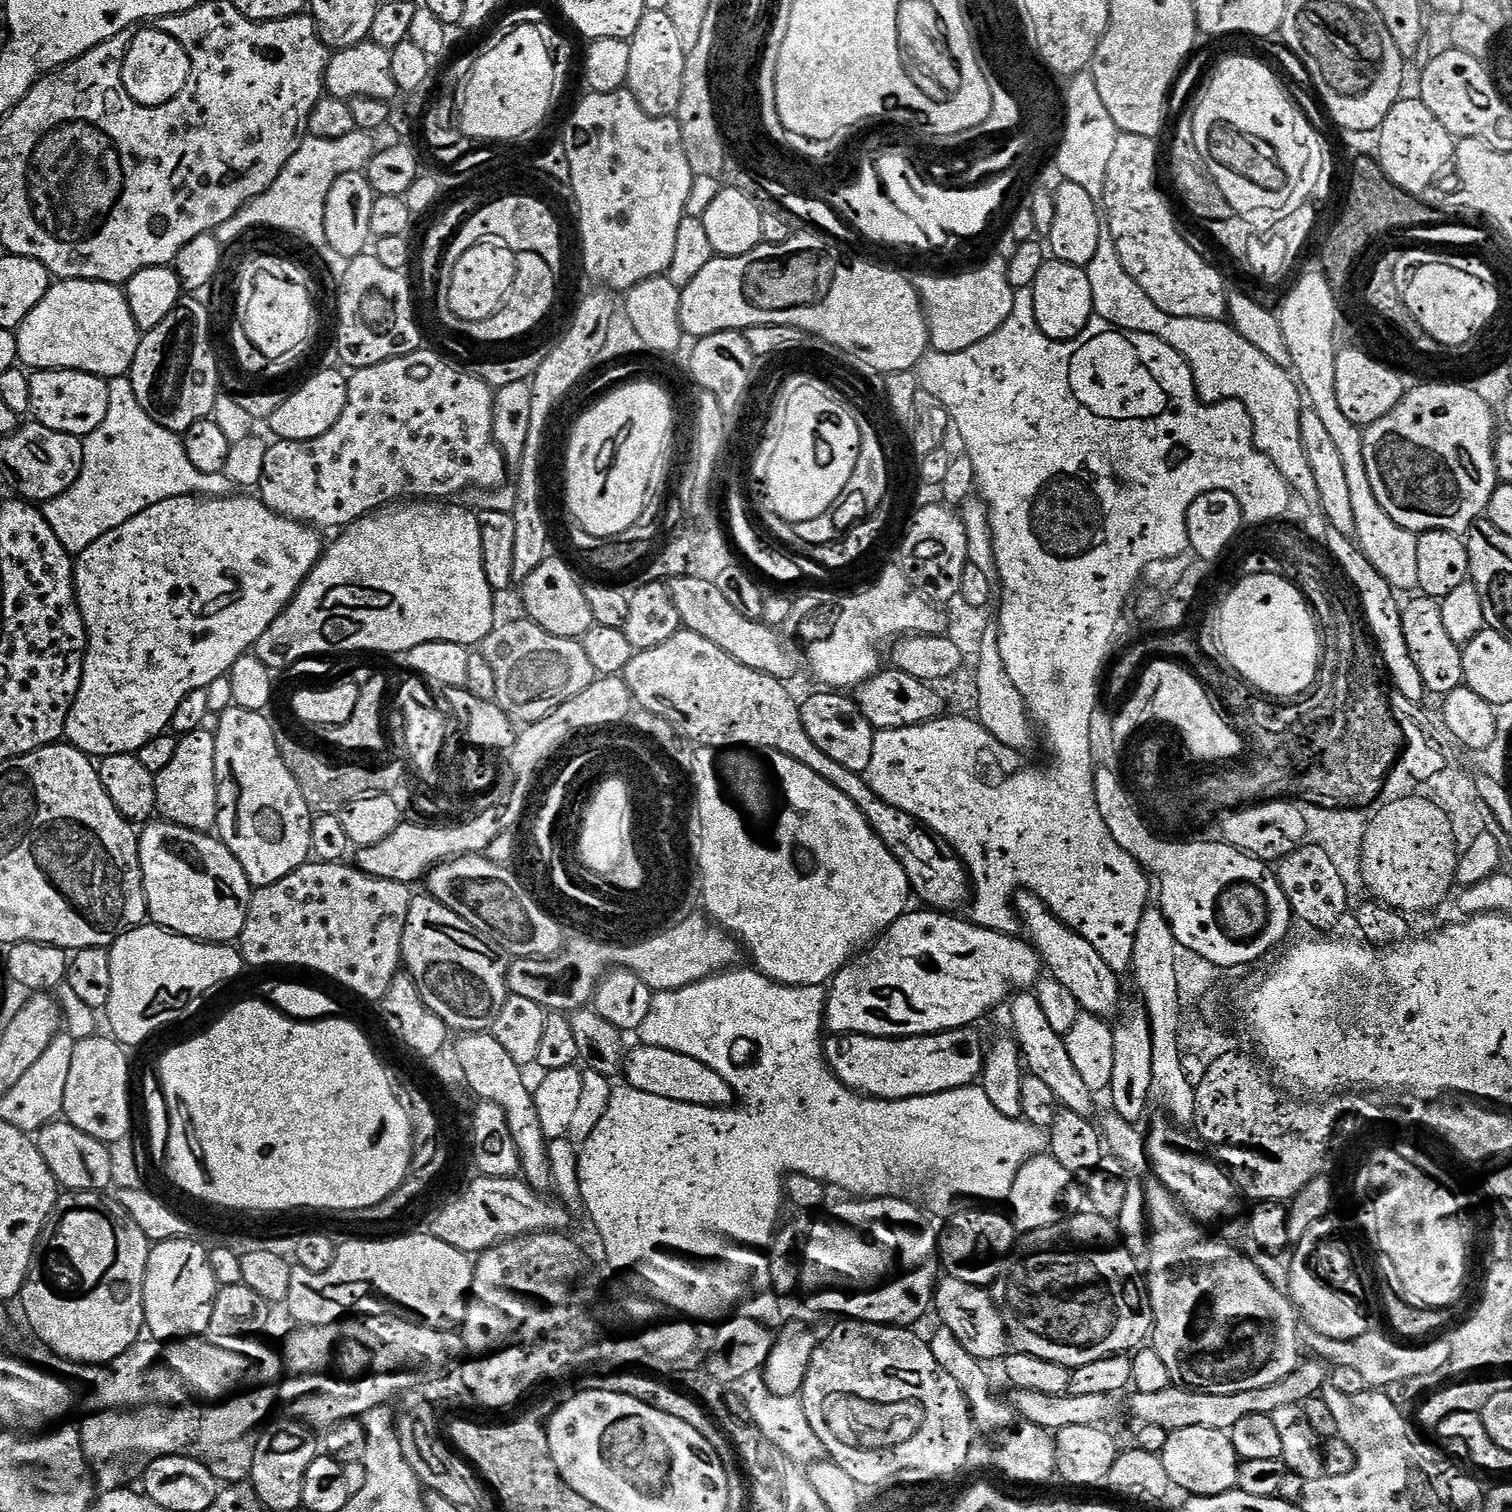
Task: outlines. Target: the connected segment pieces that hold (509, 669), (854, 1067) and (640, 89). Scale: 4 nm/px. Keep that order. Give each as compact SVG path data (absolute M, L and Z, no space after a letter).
M529 618L493 628L482 651L494 670L495 704L520 726L546 718L598 679L579 639L555 637Z
M975 1027L951 1029L927 1036L899 1038L852 1035L829 1035L824 1040L824 1057L846 1087L875 1100L905 1100L969 1087L984 1070L986 1044L980 1041Z
M646 10L629 44L631 46L627 82L629 91L638 98L639 104L652 117L675 115L681 102L687 55L682 50L680 35L668 12Z

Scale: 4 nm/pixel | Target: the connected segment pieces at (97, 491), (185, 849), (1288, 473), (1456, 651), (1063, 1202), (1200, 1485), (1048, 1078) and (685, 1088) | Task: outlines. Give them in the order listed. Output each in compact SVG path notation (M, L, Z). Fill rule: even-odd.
M114 376L108 380L110 410L102 418L102 426L83 437L84 461L78 482L58 498L43 505L44 517L50 522L58 542L69 554L79 554L98 542L102 534L130 522L142 510L166 502L166 498L194 496L211 498L225 495L224 479L238 486L259 487L267 441L253 434L245 440L232 444L223 472L202 474L186 458L184 441L177 433L166 430L142 410L134 394L134 386L128 376Z
M161 819L144 829L139 833L140 869L151 923L206 944L239 941L254 889L224 841Z
M1107 226L1100 229L1098 250L1088 263L1086 271L1090 278L1090 290L1096 299L1095 315L1114 328L1150 334L1178 350L1178 354L1182 354L1182 358L1190 366L1196 392L1205 404L1218 404L1221 400L1242 402L1252 419L1257 450L1270 458L1270 462L1274 462L1295 495L1297 492L1302 501L1313 506L1319 505L1314 470L1311 469L1303 446L1300 421L1302 389L1293 373L1266 358L1261 350L1236 332L1231 323L1224 320L1171 317L1152 304L1145 290L1123 269L1115 249L1114 237Z
M1423 594L1417 595L1417 600L1412 600L1409 604L1403 605L1402 633L1405 635L1407 649L1410 656L1418 666L1418 671L1422 676L1427 691L1437 698L1449 696L1454 690L1465 687L1464 667L1462 658L1464 657L1461 645L1450 638L1446 626L1442 623L1442 610L1440 600Z
M1041 1154L1032 1156L1022 1166L1022 1170L1018 1170L1018 1176L1014 1178L1014 1186L1010 1190L1006 1201L1007 1207L1012 1207L1010 1217L1017 1233L1027 1234L1037 1232L1043 1228L1054 1226L1063 1220L1069 1220L1071 1216L1077 1216L1086 1208L1086 1192L1080 1184L1077 1177L1070 1170L1066 1170L1066 1166L1062 1166L1062 1162L1058 1162L1051 1154Z
M1206 1426L1174 1429L1169 1431L1166 1446L1159 1455L1173 1485L1177 1489L1181 1488L1184 1494L1213 1496L1236 1488L1241 1459L1237 1456L1231 1435L1227 1431L1208 1429Z
M1028 990L1019 991L1011 999L1009 1006L1014 1030L1012 1034L1018 1043L1021 1057L1024 1059L1029 1075L1041 1079L1053 1091L1057 1103L1063 1109L1076 1113L1084 1119L1091 1119L1096 1110L1095 1093L1084 1083L1076 1066L1074 1066L1074 1062L1072 1062L1065 1037L1052 1029L1035 993Z
M636 1046L627 1053L623 1061L622 1076L628 1080L627 1087L637 1088L646 1094L654 1094L658 1098L670 1098L670 1102L686 1102L694 1106L707 1108L727 1108L733 1103L732 1087L710 1066L698 1062L698 1058L690 1058L686 1054L678 1054L674 1050L666 1050L662 1046Z

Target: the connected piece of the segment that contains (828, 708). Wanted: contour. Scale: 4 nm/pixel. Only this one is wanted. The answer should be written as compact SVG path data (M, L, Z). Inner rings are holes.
M836 690L820 691L824 692L816 692L808 701L800 704L800 717L802 726L806 726L806 734L810 734L810 738L814 738L814 746L818 746L822 754L834 758L838 766L846 766L846 770L864 774L874 751L877 729L864 717L855 699L848 697L847 700L844 697L847 695Z

